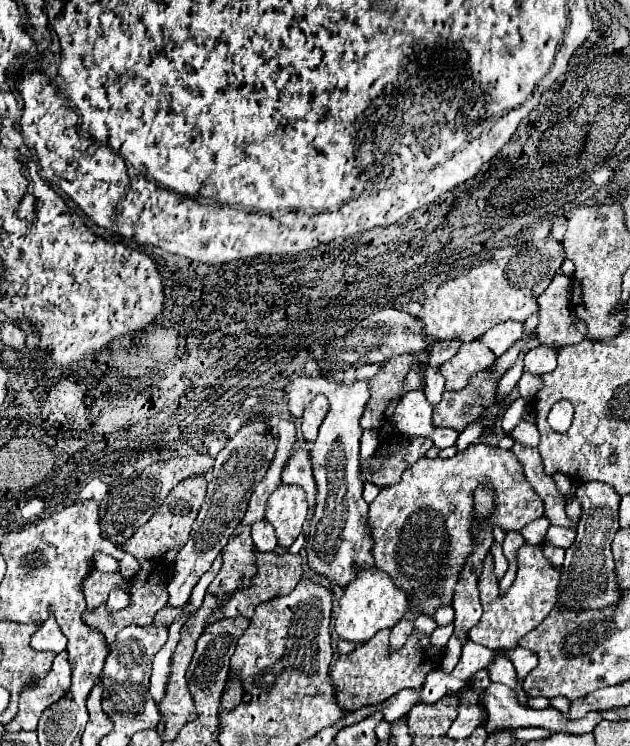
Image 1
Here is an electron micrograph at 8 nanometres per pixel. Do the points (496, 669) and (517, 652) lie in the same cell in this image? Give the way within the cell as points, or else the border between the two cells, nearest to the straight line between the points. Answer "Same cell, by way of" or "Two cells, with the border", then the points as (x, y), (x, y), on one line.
Two cells, with the border (503, 654), (509, 658), (509, 662), (513, 663), (517, 673), (517, 678), (519, 679), (519, 684), (521, 685), (521, 687), (523, 687)

